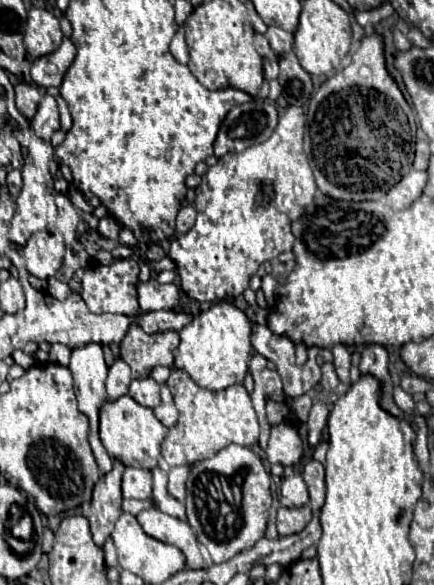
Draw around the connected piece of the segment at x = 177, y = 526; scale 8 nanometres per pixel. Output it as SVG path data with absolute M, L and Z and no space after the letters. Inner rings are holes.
M156 508L140 512L136 518L148 536L178 546L178 550L182 550L182 554L186 556L188 568L206 568L206 562L198 552L198 540L188 522L172 518Z

